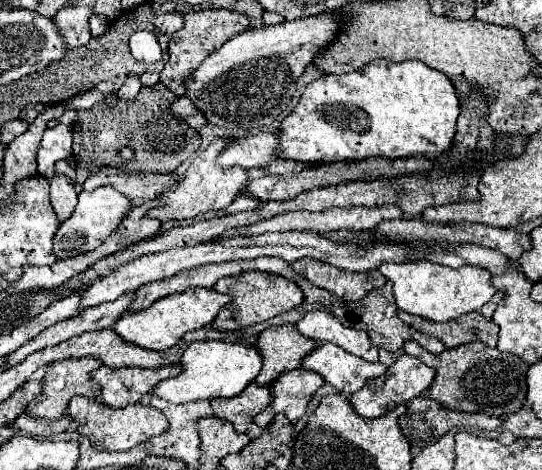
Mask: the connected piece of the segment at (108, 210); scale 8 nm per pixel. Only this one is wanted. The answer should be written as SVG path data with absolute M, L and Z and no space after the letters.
M99 186L93 192L81 192L79 194L79 204L73 212L73 216L61 224L61 228L57 230L55 238L53 238L53 252L57 258L73 258L85 252L95 250L99 244L103 244L105 238L109 238L119 226L125 214L129 214L133 210L133 202L123 196L119 190L115 190L113 186Z

